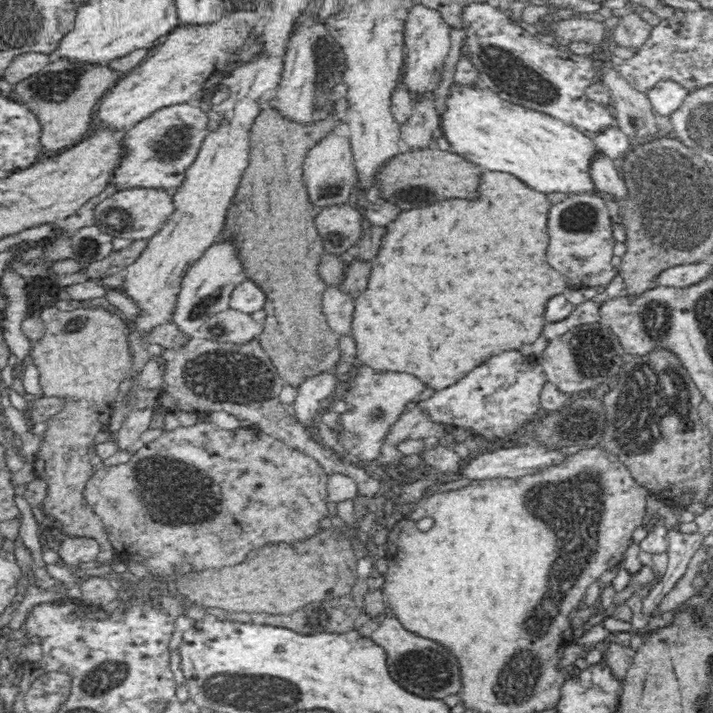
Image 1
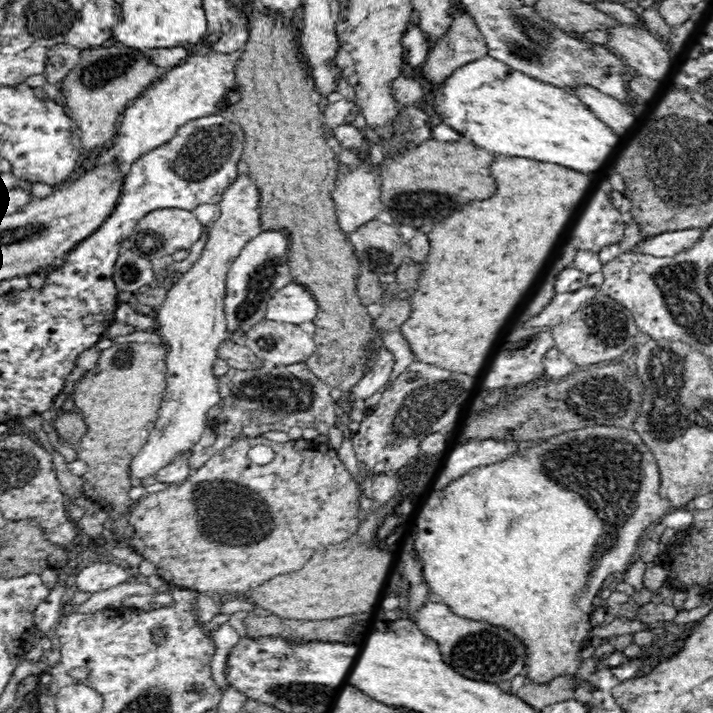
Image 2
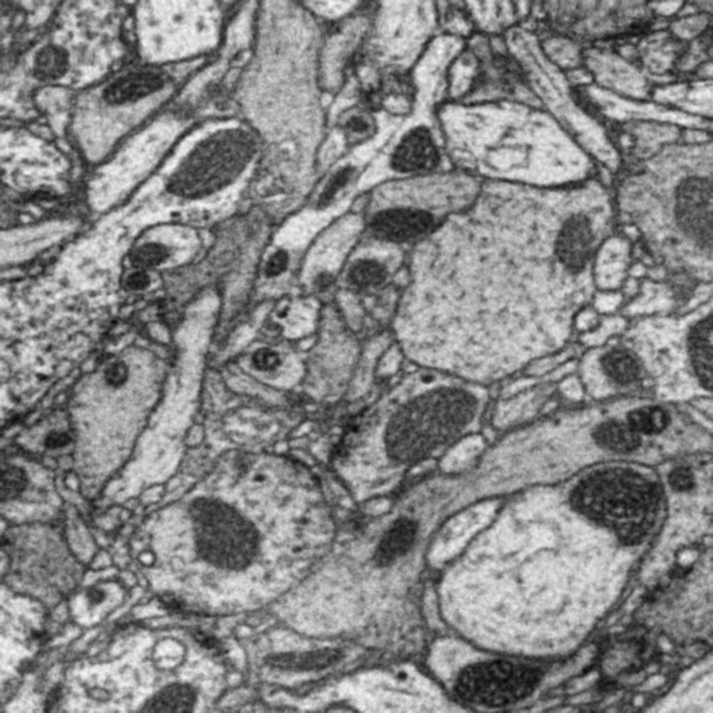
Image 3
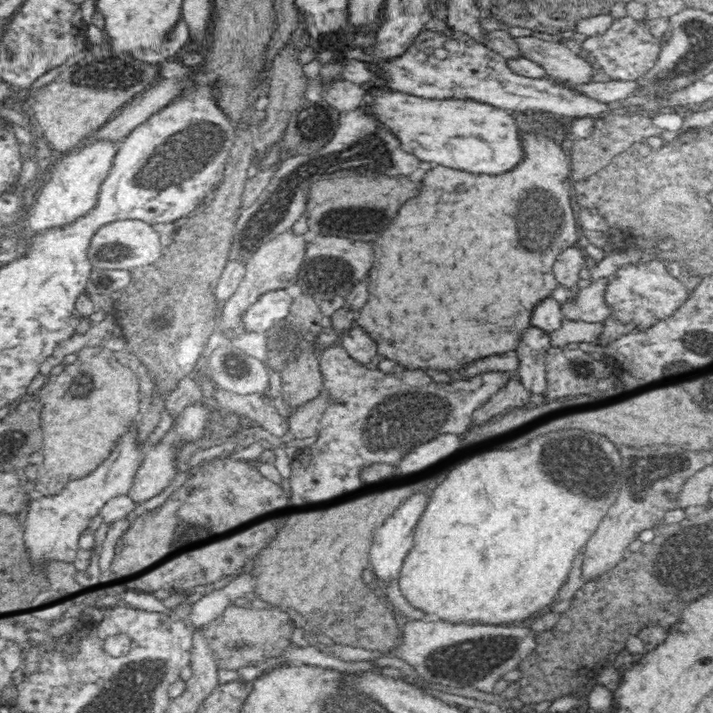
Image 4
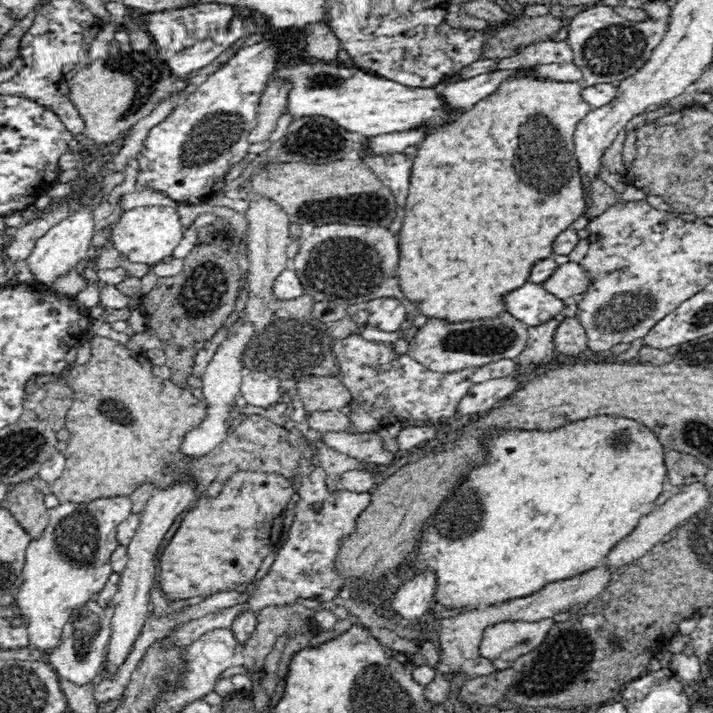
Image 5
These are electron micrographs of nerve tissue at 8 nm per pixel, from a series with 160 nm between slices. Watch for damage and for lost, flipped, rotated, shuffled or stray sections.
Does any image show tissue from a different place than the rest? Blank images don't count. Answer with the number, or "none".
none

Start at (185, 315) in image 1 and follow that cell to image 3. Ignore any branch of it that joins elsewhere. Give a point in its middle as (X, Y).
(406, 146)

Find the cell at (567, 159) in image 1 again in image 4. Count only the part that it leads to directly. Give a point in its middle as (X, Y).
(471, 136)

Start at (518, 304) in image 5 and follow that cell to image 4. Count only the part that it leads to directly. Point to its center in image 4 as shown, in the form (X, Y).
(531, 372)

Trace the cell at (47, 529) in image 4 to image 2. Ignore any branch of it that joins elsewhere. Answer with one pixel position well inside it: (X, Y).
(192, 318)

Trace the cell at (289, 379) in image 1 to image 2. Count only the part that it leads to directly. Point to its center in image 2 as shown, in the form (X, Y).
(285, 148)

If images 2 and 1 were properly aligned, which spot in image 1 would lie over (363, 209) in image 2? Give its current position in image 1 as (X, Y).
(327, 198)

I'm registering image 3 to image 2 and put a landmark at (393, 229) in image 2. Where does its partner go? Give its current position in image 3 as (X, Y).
(388, 242)

